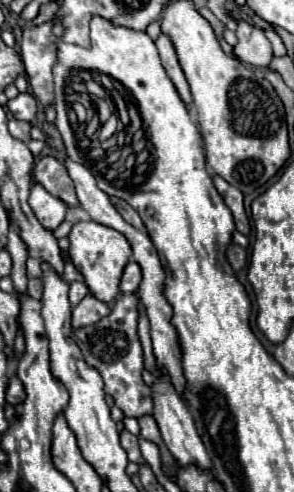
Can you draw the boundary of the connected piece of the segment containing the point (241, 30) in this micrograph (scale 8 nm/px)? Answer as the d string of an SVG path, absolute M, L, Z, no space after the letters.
M241 21L235 33L239 39L237 45L233 47L235 57L239 57L239 61L253 67L269 67L273 59L273 49L267 37L263 35L263 29L255 25L251 27L247 21Z

